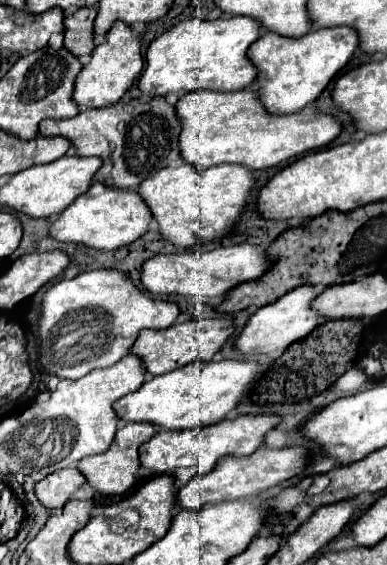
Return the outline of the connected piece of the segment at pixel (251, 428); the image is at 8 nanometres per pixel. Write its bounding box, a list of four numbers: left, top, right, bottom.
[139,414,281,474]

